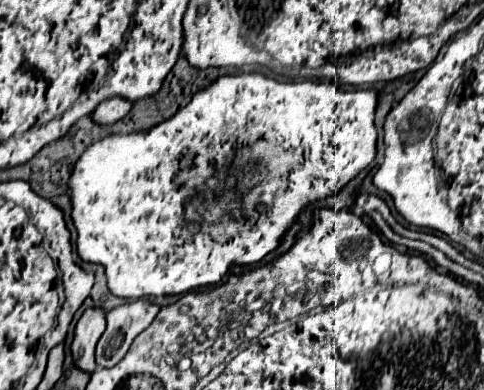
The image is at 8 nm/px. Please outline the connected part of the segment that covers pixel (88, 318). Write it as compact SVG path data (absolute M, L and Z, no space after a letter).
M91 307L75 325L75 337L71 343L71 355L75 367L85 373L95 371L95 345L105 331L105 311Z

